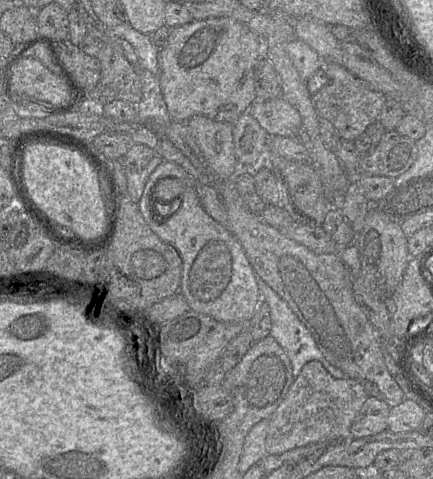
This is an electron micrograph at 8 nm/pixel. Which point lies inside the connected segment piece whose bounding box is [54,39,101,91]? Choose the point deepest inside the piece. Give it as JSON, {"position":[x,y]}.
{"position":[84,70]}

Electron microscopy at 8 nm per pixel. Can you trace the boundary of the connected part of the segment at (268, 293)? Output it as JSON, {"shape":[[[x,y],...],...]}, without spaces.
{"shape":[[[256,274],[256,281],[261,293],[262,301],[266,301],[270,307],[271,315],[271,330],[270,336],[272,336],[284,349],[288,355],[292,365],[292,375],[295,378],[300,374],[303,366],[312,361],[319,361],[323,367],[336,379],[349,378],[347,375],[336,366],[332,365],[325,359],[323,354],[318,349],[313,337],[311,336],[308,329],[299,320],[297,315],[292,311],[288,303],[269,285],[267,285],[259,276]]]}

